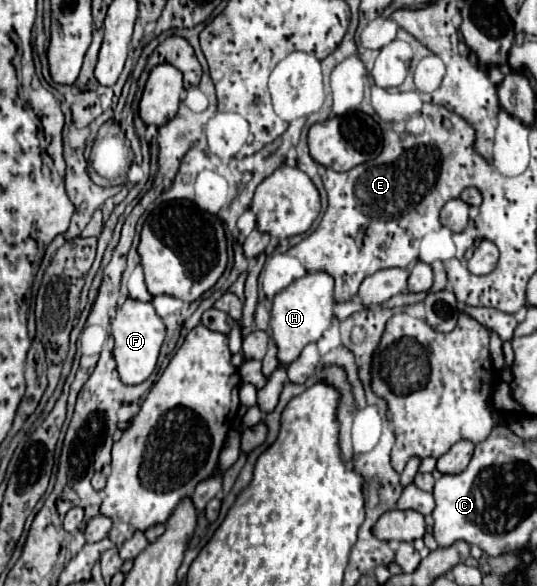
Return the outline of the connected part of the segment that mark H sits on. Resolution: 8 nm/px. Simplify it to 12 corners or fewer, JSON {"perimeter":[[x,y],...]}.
{"perimeter":[[307,273],[273,299],[271,335],[289,365],[333,319],[333,277]]}

